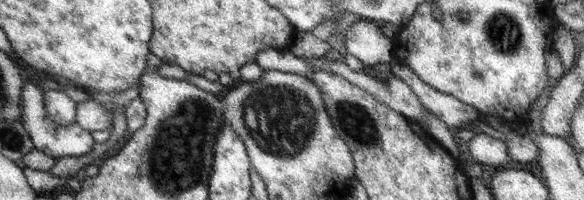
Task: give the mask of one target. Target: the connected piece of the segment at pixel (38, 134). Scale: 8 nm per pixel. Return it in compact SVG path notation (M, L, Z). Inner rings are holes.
M27 82L21 100L22 118L20 118L20 123L22 123L22 126L26 126L26 131L34 142L35 150L44 152L55 160L68 156L84 156L84 154L89 154L92 151L95 141L90 132L82 129L76 122L66 127L58 127L48 119L46 107L44 107L44 94L37 86Z

